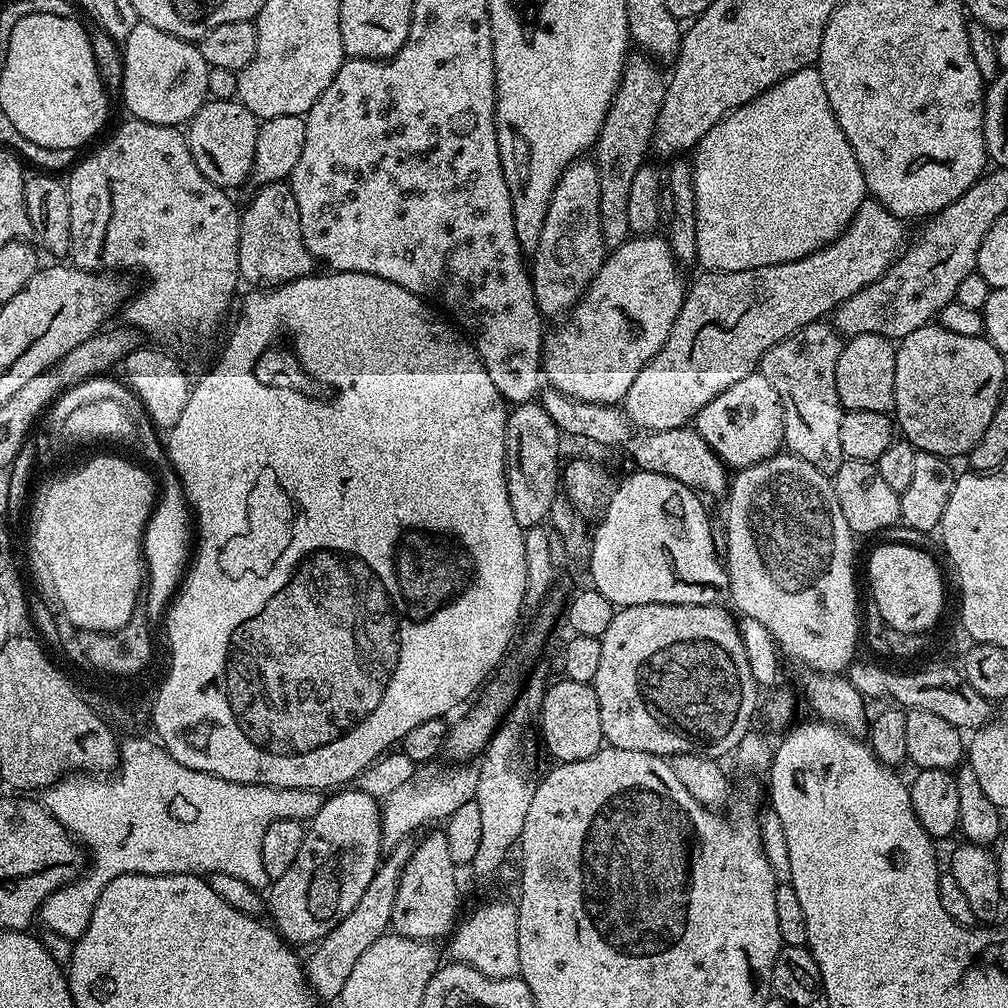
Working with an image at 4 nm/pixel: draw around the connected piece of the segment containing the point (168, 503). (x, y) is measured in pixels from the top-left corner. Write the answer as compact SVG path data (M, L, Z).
M175 474L167 475L160 480L160 495L148 517L142 541L142 554L147 570L144 607L147 610L149 623L154 626L159 620L161 623L163 616L167 613L169 604L183 581L190 556L190 544L188 548L192 522L190 508L180 479Z

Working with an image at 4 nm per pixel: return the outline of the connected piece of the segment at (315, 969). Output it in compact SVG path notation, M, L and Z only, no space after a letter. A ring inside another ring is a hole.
M405 838L398 846L390 850L382 859L379 867L376 868L374 878L366 888L362 898L358 900L354 910L330 930L311 949L312 952L306 956L306 963L303 965L306 983L314 993L317 1001L332 1000L339 1001L342 994L342 986L346 986L346 978L350 978L352 967L358 962L358 958L373 942L378 942L380 936L389 931L392 923L394 897L398 890L398 882L401 880L402 870L406 862L410 862L410 854L414 847L411 839Z

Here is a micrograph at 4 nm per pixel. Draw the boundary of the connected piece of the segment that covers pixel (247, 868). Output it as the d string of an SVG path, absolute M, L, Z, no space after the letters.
M132 734L127 737L128 740L119 745L118 748L118 767L115 769L111 778L101 778L96 774L69 774L56 781L51 788L43 793L42 803L51 816L60 823L67 832L73 836L86 849L87 859L90 866L85 867L76 879L64 884L58 890L54 890L54 894L50 894L43 902L38 913L39 923L44 923L50 931L56 936L61 936L67 942L75 942L77 938L86 930L86 926L90 922L90 914L94 914L94 906L98 902L98 898L102 894L102 890L114 878L125 876L131 872L141 872L147 876L182 876L185 874L207 874L210 872L221 872L222 874L230 874L234 878L242 878L242 882L246 882L246 886L257 890L264 890L269 887L270 881L266 870L262 870L262 834L266 830L266 826L270 826L272 816L280 819L280 808L288 808L286 804L286 788L271 788L265 784L239 784L238 782L230 782L223 780L217 776L208 776L205 772L198 770L190 770L186 766L182 766L174 757L172 757L166 749L159 743L151 744L145 737L140 734Z

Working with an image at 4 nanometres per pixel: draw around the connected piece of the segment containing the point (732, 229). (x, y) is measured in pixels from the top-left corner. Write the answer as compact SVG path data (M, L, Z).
M815 67L803 68L790 74L784 80L778 81L773 88L766 89L758 98L729 112L697 142L694 155L696 157L691 157L690 163L694 182L696 225L698 226L698 264L701 269L713 272L737 272L785 264L791 260L809 256L820 248L825 248L838 239L842 233L848 231L848 223L862 206L868 191L866 182L862 178L862 170L858 166L858 158L854 158L854 150L850 142L846 142L846 134L842 134L842 126L838 126L838 118L834 118L830 98L826 98L826 86L822 86L822 78Z

